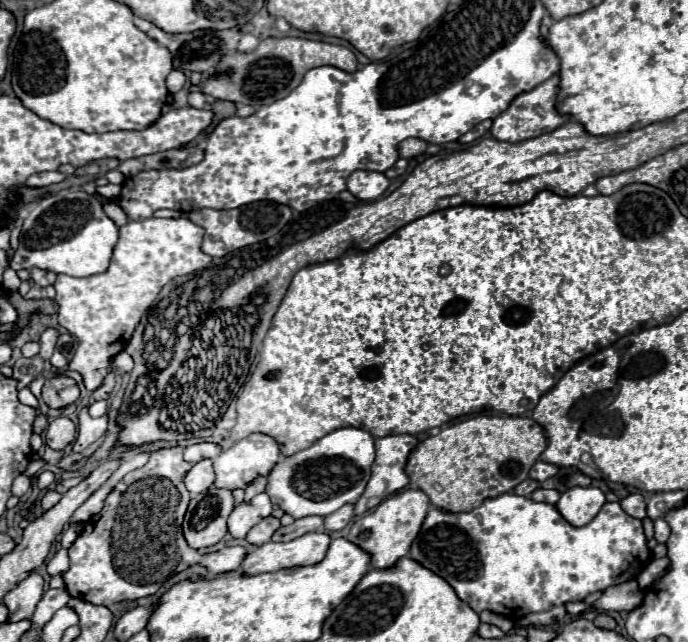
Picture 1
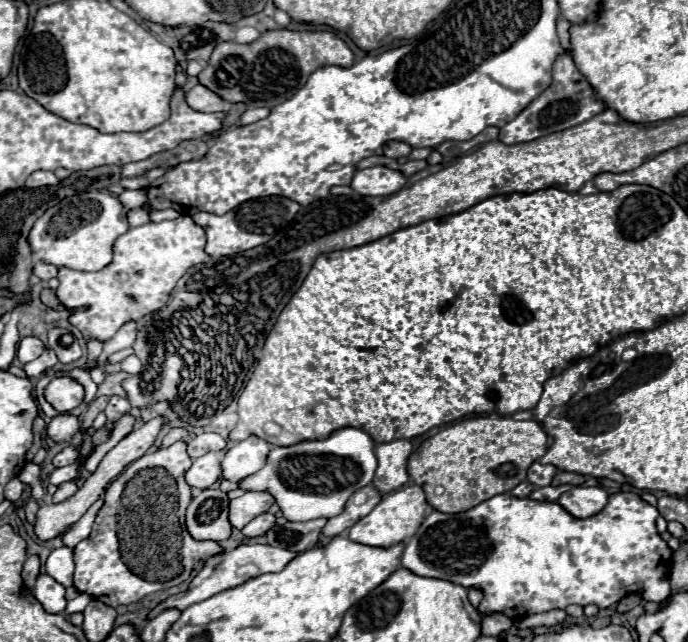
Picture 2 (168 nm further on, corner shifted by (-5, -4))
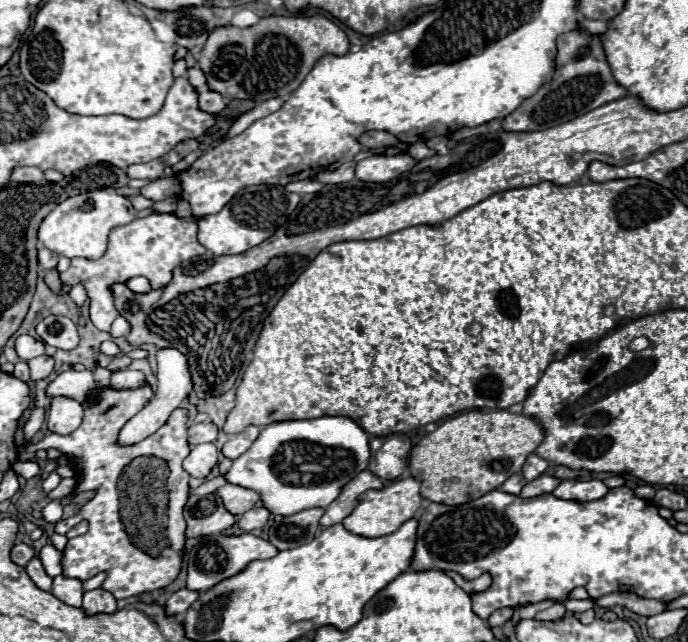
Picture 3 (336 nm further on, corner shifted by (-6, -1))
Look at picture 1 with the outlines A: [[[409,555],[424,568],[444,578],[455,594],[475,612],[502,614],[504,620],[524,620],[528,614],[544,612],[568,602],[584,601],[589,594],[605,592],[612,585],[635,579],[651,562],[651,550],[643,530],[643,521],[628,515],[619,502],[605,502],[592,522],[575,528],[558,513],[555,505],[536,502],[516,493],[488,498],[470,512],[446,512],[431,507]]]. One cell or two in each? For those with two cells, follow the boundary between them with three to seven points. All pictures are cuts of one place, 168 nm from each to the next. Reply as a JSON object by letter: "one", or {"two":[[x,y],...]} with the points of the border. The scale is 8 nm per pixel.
{"A":"one"}

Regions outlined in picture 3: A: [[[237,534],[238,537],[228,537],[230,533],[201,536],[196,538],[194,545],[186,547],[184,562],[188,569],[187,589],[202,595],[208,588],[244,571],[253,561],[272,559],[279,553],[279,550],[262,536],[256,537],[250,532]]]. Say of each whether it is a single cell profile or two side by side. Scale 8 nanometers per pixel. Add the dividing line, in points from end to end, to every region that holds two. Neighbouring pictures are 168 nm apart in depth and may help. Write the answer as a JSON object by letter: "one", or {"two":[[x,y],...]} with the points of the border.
{"A":"one"}

